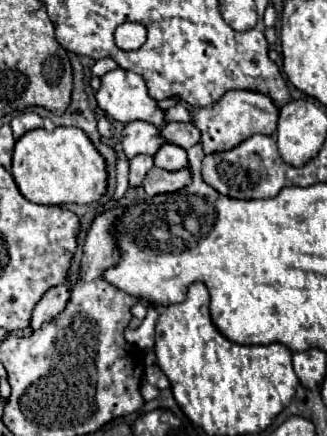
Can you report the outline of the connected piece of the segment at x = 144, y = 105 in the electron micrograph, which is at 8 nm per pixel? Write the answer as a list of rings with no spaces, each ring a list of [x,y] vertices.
[[[123,68],[107,72],[101,78],[101,88],[97,90],[97,104],[99,104],[99,108],[105,110],[105,114],[111,120],[117,120],[117,122],[123,122],[123,124],[135,122],[135,120],[153,122],[159,128],[163,128],[167,124],[165,122],[165,110],[161,110],[159,102],[149,96],[143,76],[135,74],[135,72],[129,72],[129,70],[123,70]]]

